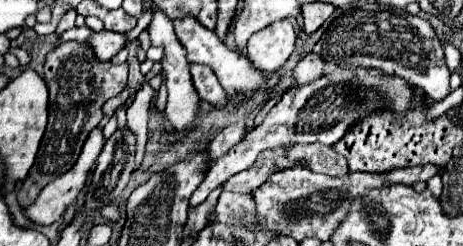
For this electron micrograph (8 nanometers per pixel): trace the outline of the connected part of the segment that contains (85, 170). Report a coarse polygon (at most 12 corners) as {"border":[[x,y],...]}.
{"border":[[89,133],[77,163],[51,181],[25,213],[51,225],[75,205],[105,143]]}

